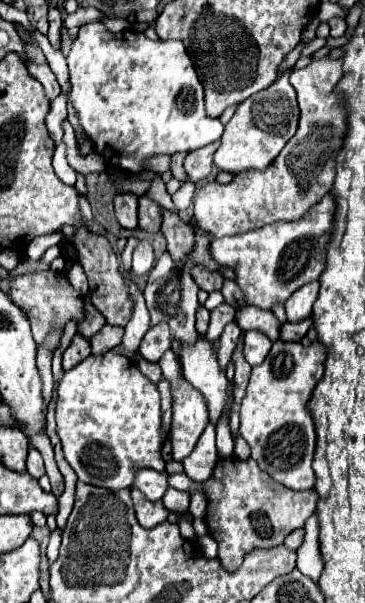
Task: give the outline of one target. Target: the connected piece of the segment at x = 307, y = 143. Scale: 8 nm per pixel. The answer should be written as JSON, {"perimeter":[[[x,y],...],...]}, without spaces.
{"perimeter":[[[323,57],[313,59],[303,69],[291,71],[289,81],[297,91],[301,111],[297,133],[265,171],[249,169],[235,175],[229,185],[211,181],[195,193],[195,217],[203,231],[213,237],[227,237],[241,235],[275,221],[297,221],[323,199],[333,185],[337,153],[347,137],[347,105],[343,95],[337,91],[337,83],[343,77],[341,65],[341,59]]]}

